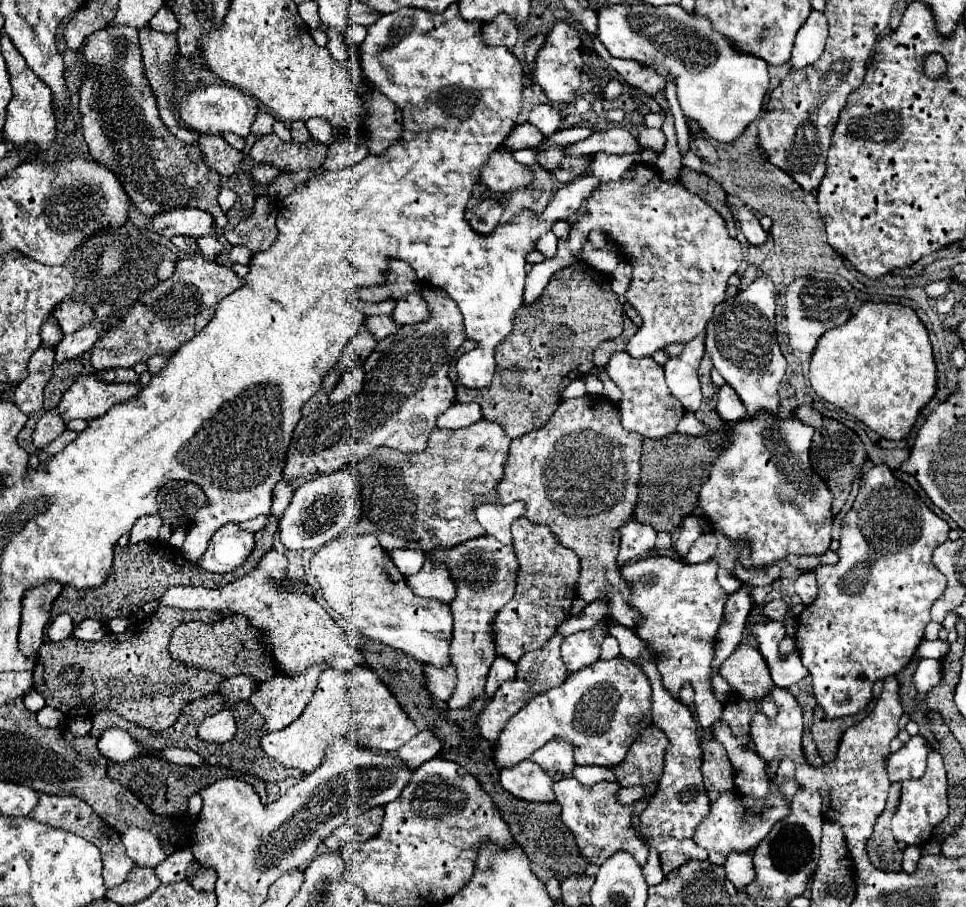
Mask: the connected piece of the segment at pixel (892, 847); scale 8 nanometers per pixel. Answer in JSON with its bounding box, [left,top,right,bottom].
[866,783,902,871]

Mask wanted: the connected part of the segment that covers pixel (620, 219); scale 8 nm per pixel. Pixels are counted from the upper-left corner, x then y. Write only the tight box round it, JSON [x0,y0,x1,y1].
[522,163,742,357]

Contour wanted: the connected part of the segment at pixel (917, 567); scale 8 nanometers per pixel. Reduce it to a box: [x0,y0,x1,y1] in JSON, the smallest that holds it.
[796,465,948,717]

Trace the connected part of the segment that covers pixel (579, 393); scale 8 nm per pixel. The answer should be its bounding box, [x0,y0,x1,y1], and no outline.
[560,381,588,401]

